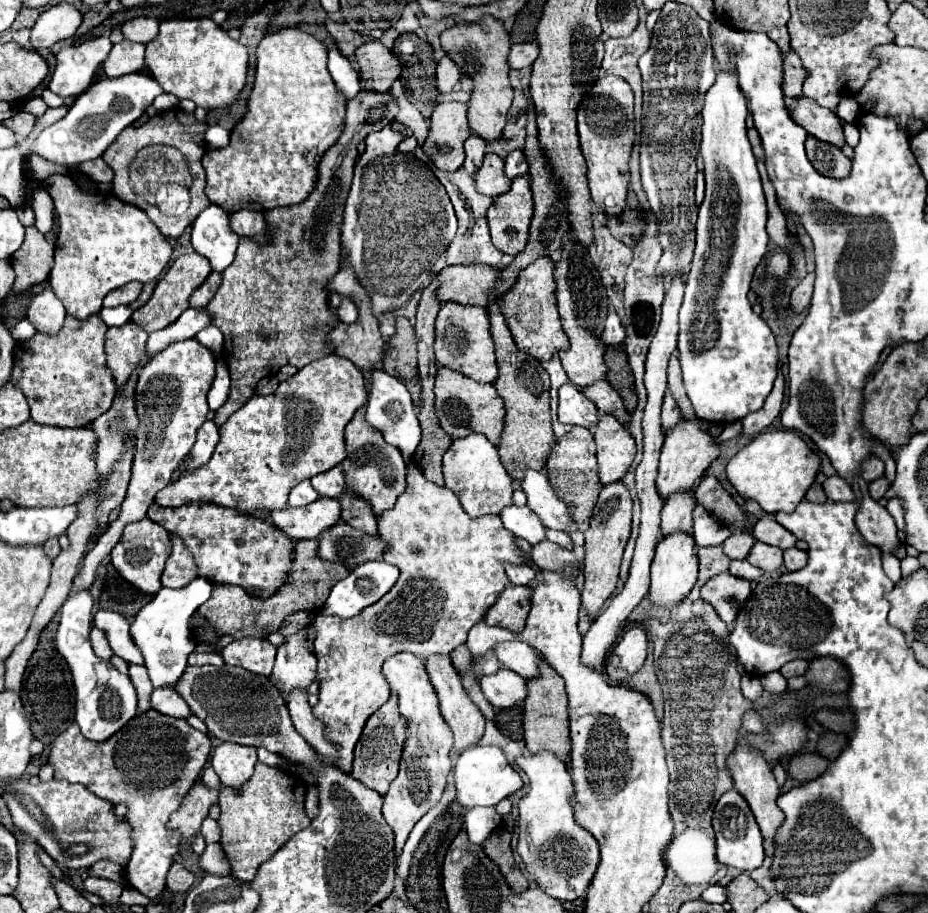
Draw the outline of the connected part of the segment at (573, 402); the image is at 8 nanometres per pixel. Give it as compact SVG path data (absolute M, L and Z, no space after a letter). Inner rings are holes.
M565 383L559 389L559 421L569 425L593 427L599 421L599 413L593 401L589 401L579 387Z

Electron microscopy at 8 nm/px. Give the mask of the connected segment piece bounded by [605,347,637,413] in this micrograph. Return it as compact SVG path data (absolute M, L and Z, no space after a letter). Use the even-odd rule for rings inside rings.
M609 347L605 353L607 367L609 367L609 383L623 395L623 403L629 413L633 413L637 403L637 391L635 391L635 379L633 371L627 361L627 353L623 353L623 347Z

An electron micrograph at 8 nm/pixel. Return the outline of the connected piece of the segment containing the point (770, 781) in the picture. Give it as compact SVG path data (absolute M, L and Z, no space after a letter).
M739 737L737 741L737 749L733 751L733 755L729 757L729 771L733 775L733 781L735 781L735 789L745 797L745 801L749 803L759 827L761 827L761 833L765 839L769 839L771 843L775 843L775 835L779 831L779 827L783 825L783 819L785 819L785 813L777 807L777 797L781 795L779 791L779 785L769 769L769 765L765 763L765 759L761 759L759 751L753 751L745 737Z

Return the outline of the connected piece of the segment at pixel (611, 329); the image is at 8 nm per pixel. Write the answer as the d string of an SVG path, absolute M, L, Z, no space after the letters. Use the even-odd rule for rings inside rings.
M611 311L609 317L607 317L607 321L605 321L603 343L607 343L607 345L619 345L619 343L623 343L623 339L625 339L625 329L623 329L617 313Z

